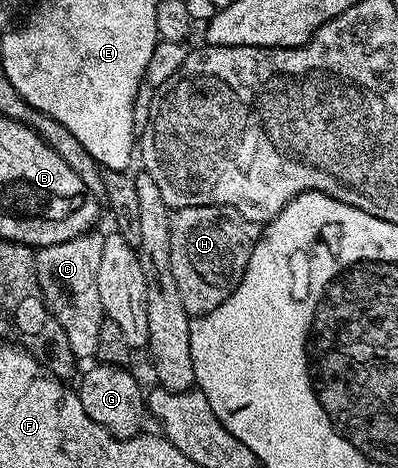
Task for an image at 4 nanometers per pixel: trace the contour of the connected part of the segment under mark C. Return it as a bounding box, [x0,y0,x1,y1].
[35,230,106,358]

